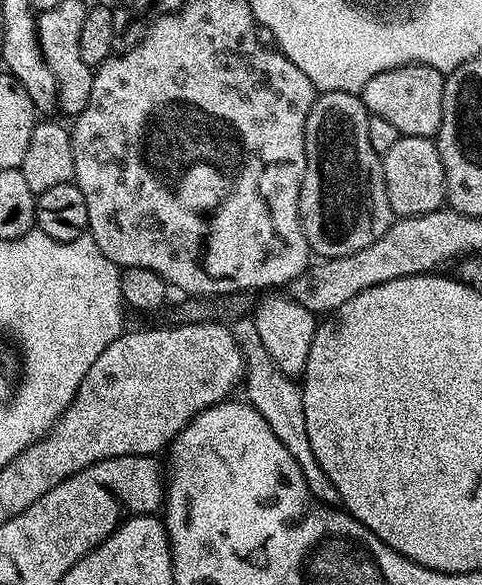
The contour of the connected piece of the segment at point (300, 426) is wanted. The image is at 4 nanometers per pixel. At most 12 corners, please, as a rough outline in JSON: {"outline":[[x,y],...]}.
{"outline":[[251,315],[231,321],[243,391],[317,500],[340,504],[306,435],[301,385],[274,366]]}

